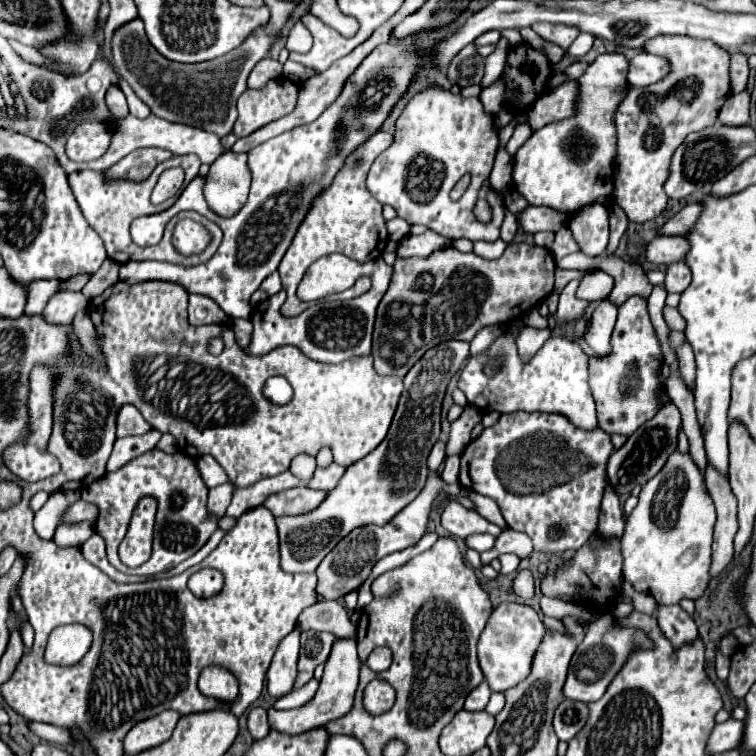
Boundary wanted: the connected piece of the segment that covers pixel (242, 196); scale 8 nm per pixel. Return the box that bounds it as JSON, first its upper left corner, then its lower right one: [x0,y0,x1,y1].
[204,152,250,216]

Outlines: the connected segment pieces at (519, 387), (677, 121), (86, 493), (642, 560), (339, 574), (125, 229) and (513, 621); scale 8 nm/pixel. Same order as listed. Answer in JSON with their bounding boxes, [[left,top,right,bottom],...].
[[458,334,598,430],[614,36,732,222],[82,448,220,576],[622,452,716,604],[316,472,506,600],[68,154,200,264],[478,602,546,692]]

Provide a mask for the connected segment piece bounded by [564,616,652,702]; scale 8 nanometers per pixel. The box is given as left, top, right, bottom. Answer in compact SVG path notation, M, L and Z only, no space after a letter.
M596 618L590 626L588 632L582 640L582 644L576 648L568 678L564 684L564 696L570 700L580 700L580 702L596 702L600 696L606 692L610 682L614 680L616 672L620 672L622 664L638 650L638 648L652 648L650 636L646 632L640 632L636 628L622 628L616 624L616 618Z

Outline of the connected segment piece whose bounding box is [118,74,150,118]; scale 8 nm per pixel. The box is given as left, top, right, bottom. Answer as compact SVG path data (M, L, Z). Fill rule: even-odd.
M118 74L118 86L122 88L122 92L126 94L126 100L128 100L128 108L130 108L130 114L136 116L136 118L146 118L150 114L150 108L134 94L132 86Z

